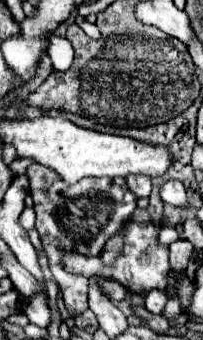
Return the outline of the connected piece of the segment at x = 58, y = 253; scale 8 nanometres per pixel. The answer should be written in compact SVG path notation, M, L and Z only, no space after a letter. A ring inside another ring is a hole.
M37 163L27 169L29 181L31 181L31 197L33 197L33 209L35 209L35 229L39 231L43 249L49 257L49 267L53 277L59 283L59 289L65 299L65 307L71 315L77 315L87 309L87 285L89 281L81 275L67 275L67 271L61 267L63 251L77 251L83 255L99 255L103 249L103 243L119 231L123 221L133 213L137 207L135 193L129 191L125 179L81 179L79 183L63 183L55 171L49 167L39 167Z

